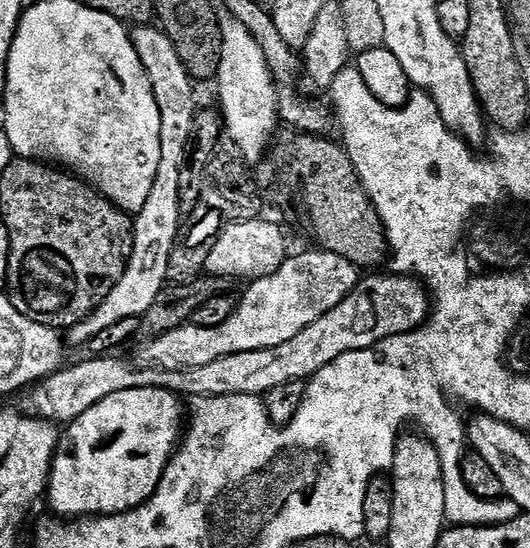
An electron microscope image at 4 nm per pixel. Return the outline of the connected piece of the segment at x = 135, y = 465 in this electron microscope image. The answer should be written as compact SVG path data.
M131 388L110 394L110 398L102 398L98 406L90 406L86 414L67 425L60 443L56 445L48 475L46 501L57 512L53 513L60 518L117 516L120 512L131 512L147 502L160 485L162 474L182 436L180 400L177 393L169 392L167 388Z

